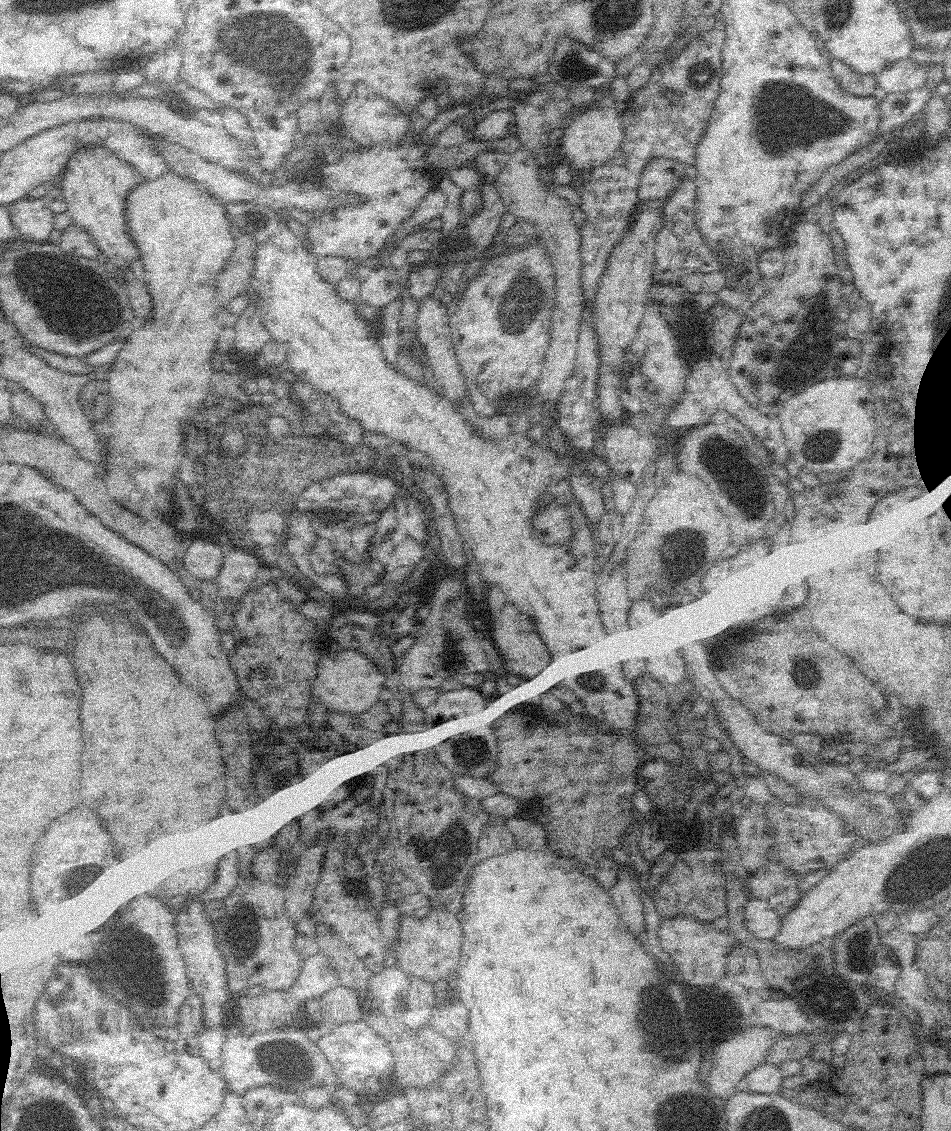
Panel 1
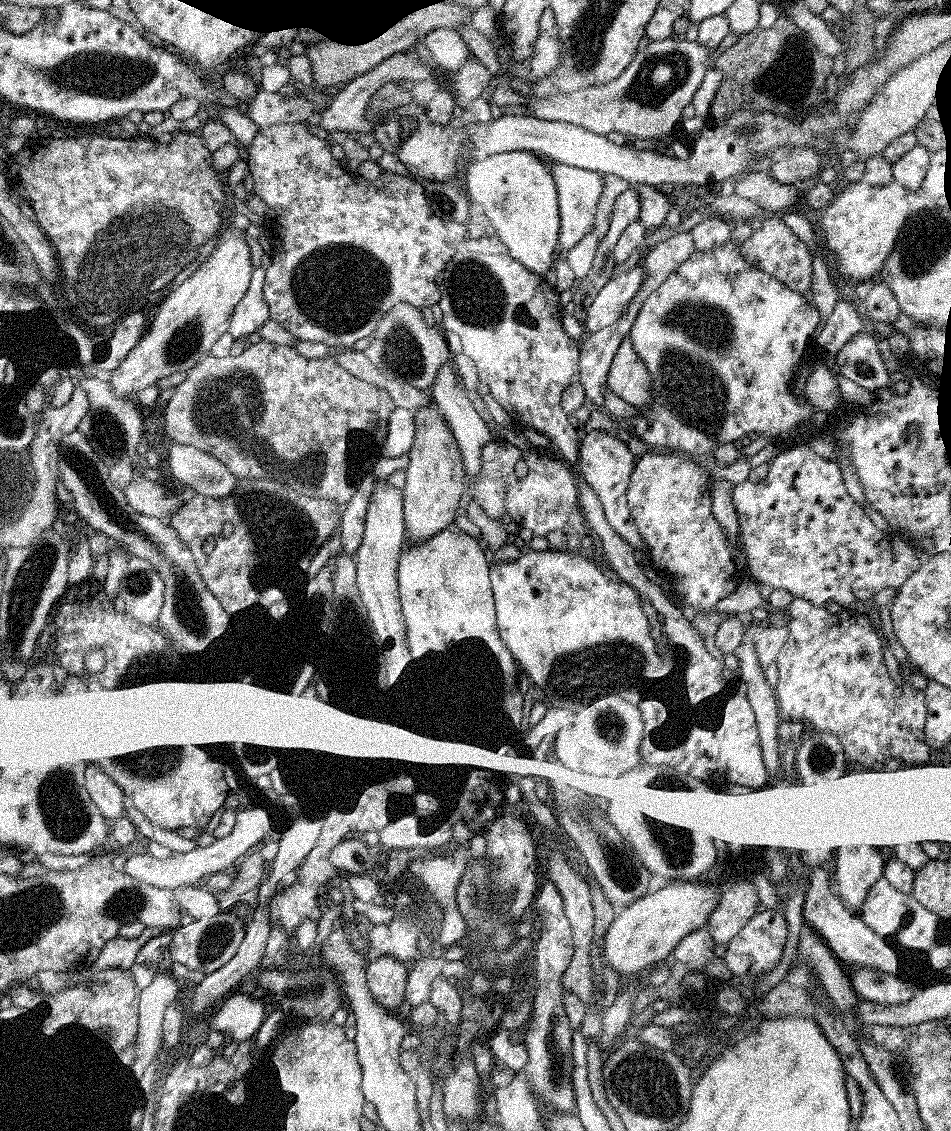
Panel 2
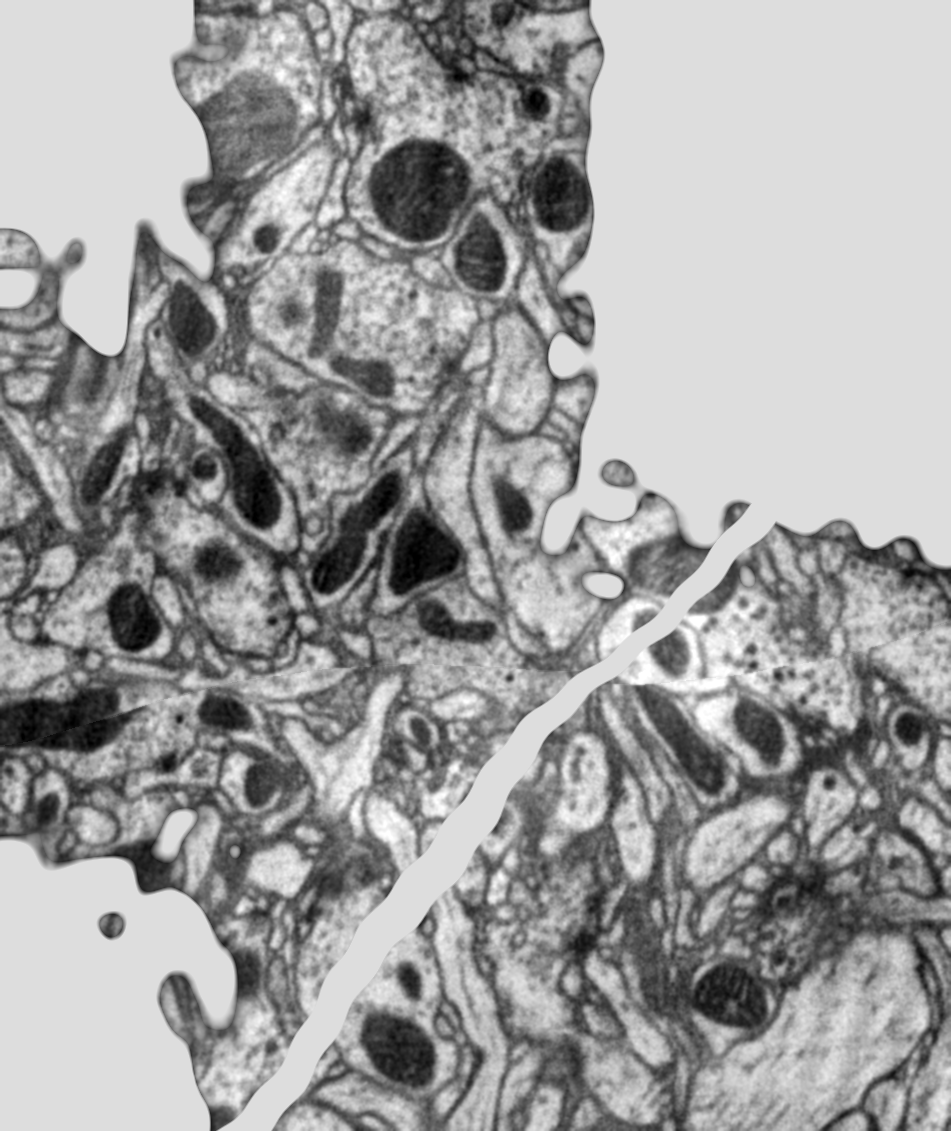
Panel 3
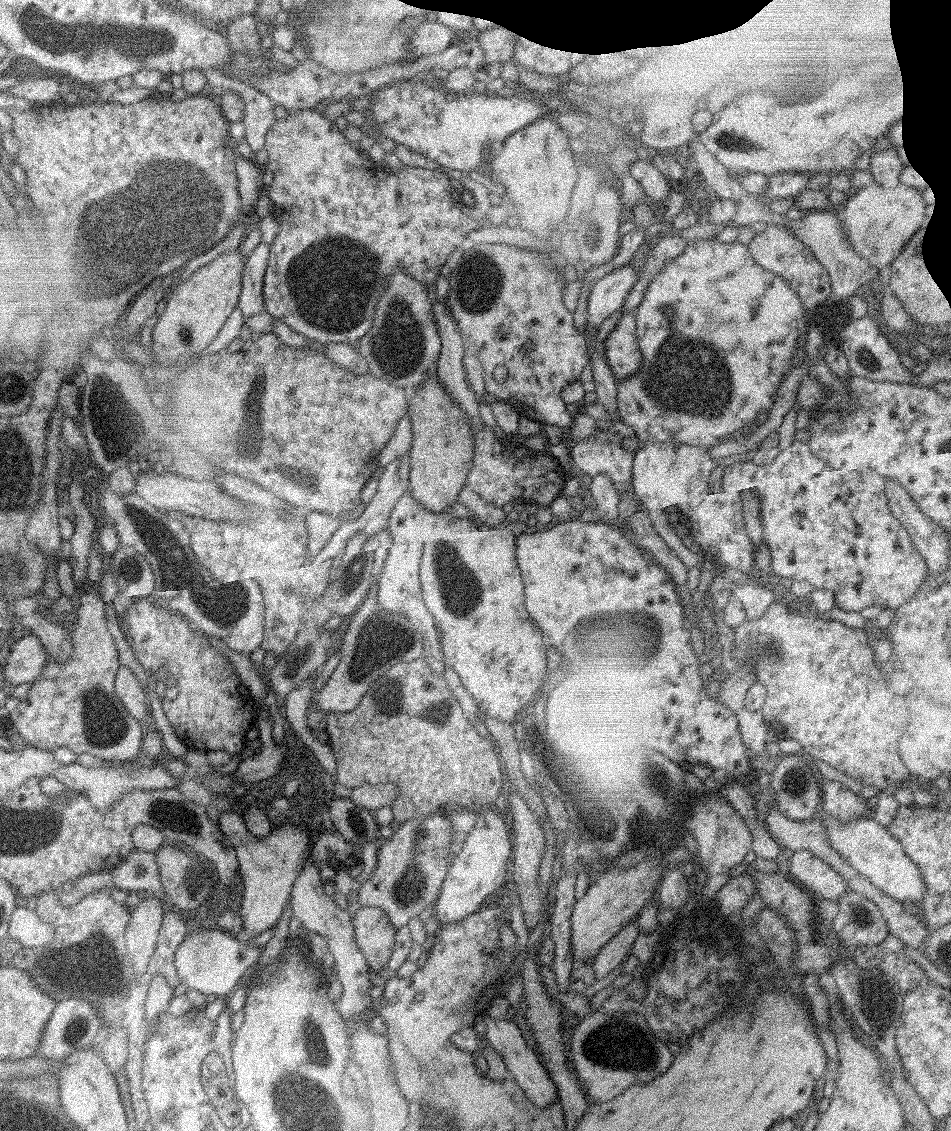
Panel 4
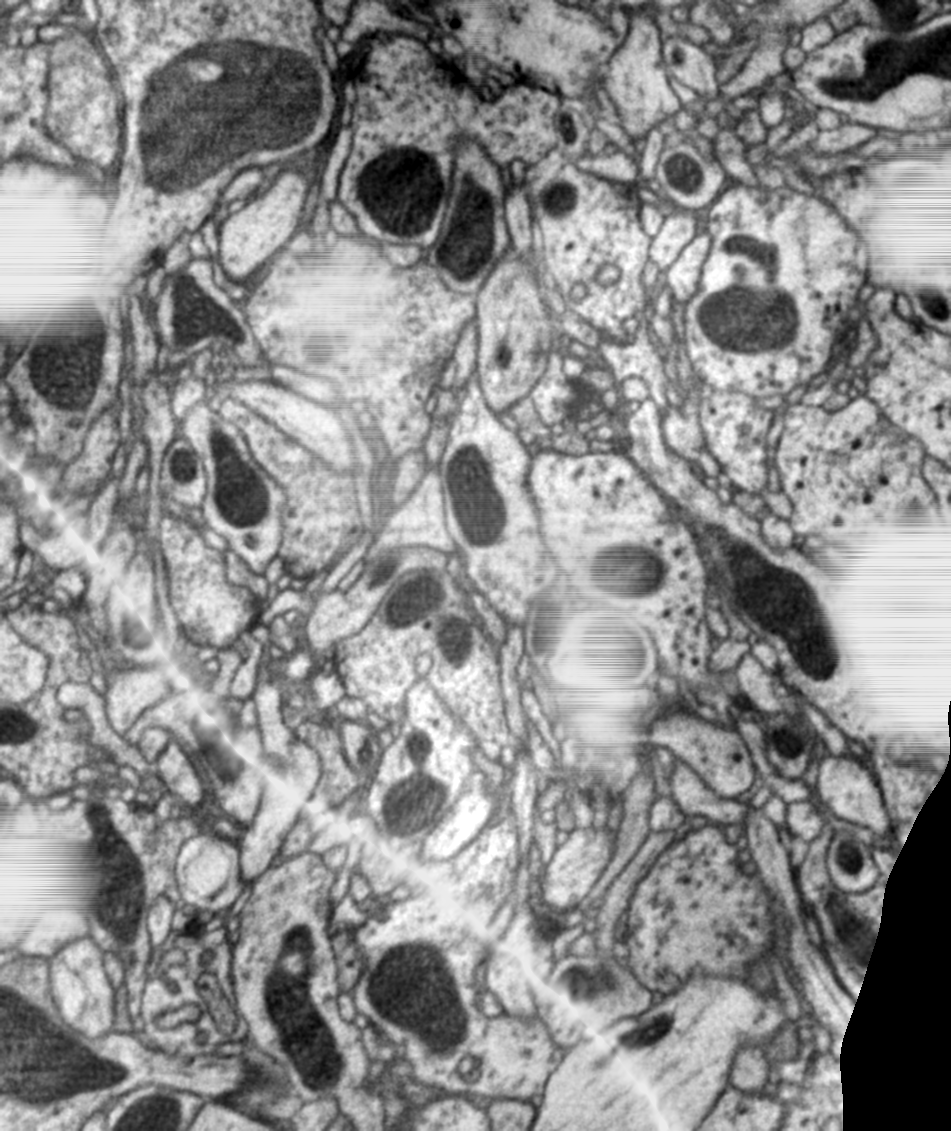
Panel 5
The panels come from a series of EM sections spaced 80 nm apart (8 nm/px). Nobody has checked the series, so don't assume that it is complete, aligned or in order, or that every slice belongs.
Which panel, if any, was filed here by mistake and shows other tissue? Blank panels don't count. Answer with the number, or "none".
1

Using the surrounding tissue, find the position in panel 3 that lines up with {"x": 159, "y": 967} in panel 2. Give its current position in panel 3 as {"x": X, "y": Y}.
{"x": 204, "y": 798}

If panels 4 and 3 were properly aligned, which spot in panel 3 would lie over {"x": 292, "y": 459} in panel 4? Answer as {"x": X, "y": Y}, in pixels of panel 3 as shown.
{"x": 362, "y": 361}

